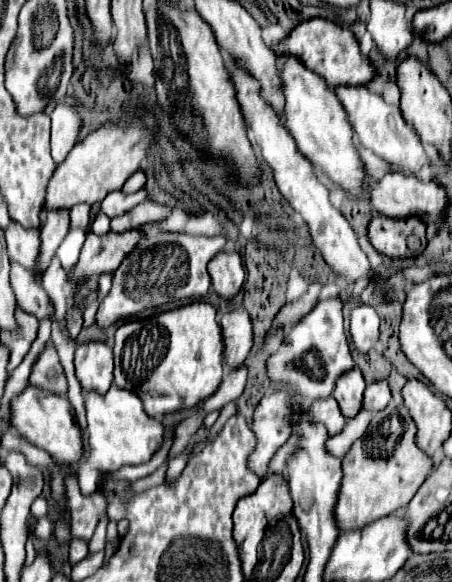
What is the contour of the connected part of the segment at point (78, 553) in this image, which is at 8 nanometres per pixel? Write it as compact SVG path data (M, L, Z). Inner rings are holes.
M73 539L71 541L71 547L69 547L69 561L71 565L81 561L83 557L87 557L89 553L89 541L87 539Z

